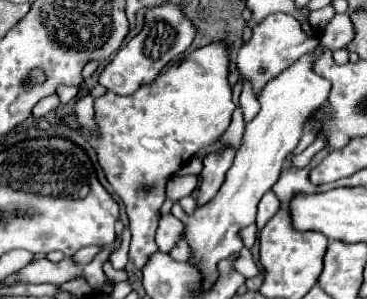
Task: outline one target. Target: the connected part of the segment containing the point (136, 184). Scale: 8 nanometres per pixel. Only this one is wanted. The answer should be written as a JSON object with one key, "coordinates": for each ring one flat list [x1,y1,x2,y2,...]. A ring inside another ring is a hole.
{"coordinates":[[224,40,212,42,204,48,190,52,182,62,172,64,154,82,144,84,130,96,118,96,114,92,106,92,102,98,94,100,96,122,100,126,102,136,98,140,92,138,90,132,84,134,92,144,92,148,96,150,98,162,104,168,108,182,126,204,130,230,132,230,128,258,135,263,136,268,141,270,144,262,150,258,150,254,158,250,154,242,154,234,160,222,160,208,166,200,164,196,166,180,172,176,172,172,186,165,200,148,214,144,226,132,234,108,236,106,232,102,232,86,228,82,228,42]]}

